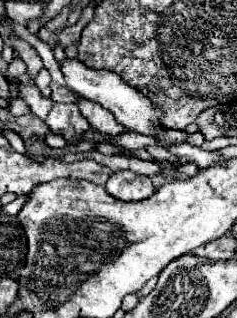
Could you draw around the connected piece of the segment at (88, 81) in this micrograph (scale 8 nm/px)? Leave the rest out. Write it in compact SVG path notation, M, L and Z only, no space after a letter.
M66 59L66 61L62 61L60 69L64 73L66 85L72 91L80 93L82 97L86 97L90 101L100 103L128 131L136 131L136 133L142 133L142 135L162 135L162 131L166 131L166 127L162 127L162 109L156 107L154 103L150 103L150 99L146 99L146 95L142 95L142 91L134 91L134 87L130 87L128 83L124 83L112 71L90 69L84 63L80 63L78 59Z

